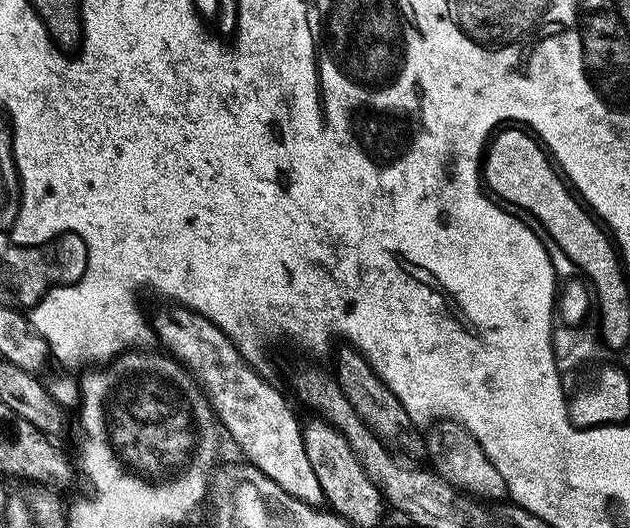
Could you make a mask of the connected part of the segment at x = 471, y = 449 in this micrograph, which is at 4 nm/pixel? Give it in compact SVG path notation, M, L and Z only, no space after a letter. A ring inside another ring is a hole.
M439 422L425 436L425 452L431 455L434 471L456 488L474 496L480 502L503 502L508 499L505 478L493 466L493 462L485 454L481 442L465 430L465 426L454 422ZM432 431L432 432L431 432Z

